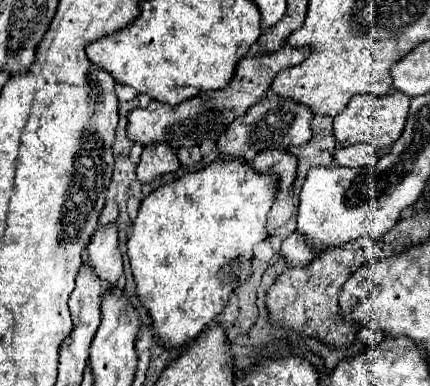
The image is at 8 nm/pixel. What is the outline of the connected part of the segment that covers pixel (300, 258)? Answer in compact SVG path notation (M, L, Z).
M291 234L291 236L283 242L283 246L281 246L281 256L283 256L287 268L301 266L301 264L307 266L307 264L311 264L311 260L313 260L313 254L311 254L309 246L305 244L303 236L299 236L299 234Z

